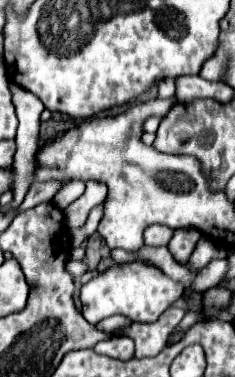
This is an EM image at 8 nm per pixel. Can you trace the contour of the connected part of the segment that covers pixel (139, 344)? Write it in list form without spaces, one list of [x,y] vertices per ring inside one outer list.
[[[170,306],[156,322],[152,324],[134,322],[128,330],[120,330],[120,332],[136,342],[136,358],[156,356],[162,350],[162,346],[166,346],[168,336],[180,324],[184,314],[186,314],[184,308]]]

